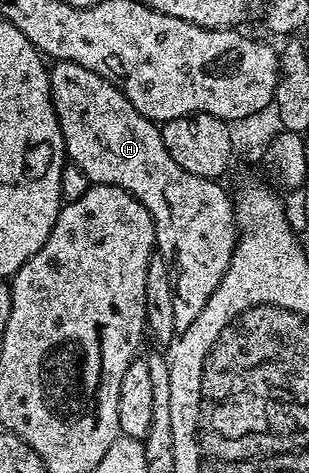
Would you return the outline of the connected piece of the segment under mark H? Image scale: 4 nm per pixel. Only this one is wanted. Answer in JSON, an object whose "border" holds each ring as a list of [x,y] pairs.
{"border":[[[57,61],[51,66],[48,79],[54,111],[58,115],[58,123],[62,127],[64,152],[67,160],[76,165],[87,175],[94,185],[117,185],[127,193],[133,193],[137,199],[150,211],[152,222],[156,224],[157,238],[169,237],[172,240],[172,257],[176,260],[172,290],[174,291],[174,327],[177,334],[184,333],[198,315],[202,315],[202,307],[214,295],[218,283],[222,283],[222,275],[230,267],[230,259],[236,250],[238,226],[233,198],[228,198],[226,190],[220,186],[219,180],[202,175],[190,175],[174,159],[170,159],[170,151],[166,151],[166,143],[162,143],[160,125],[146,119],[102,75],[94,75],[86,67],[73,61]]]}

